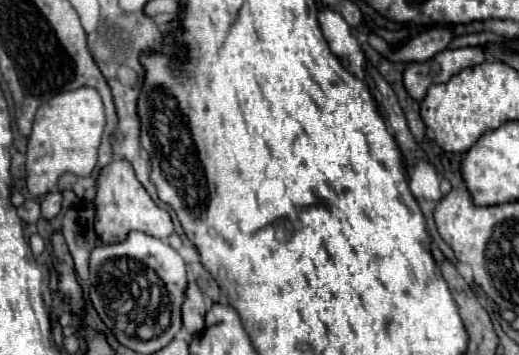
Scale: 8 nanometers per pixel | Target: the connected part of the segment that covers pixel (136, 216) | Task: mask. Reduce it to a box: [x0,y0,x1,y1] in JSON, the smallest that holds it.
[95,159,173,243]

